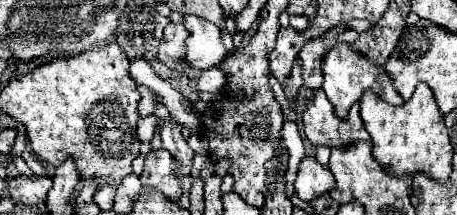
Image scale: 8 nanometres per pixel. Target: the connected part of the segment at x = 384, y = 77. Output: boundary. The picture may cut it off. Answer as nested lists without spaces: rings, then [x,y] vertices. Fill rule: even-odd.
[[[342,42],[342,44],[336,44],[324,58],[324,84],[322,84],[322,90],[326,92],[328,100],[332,102],[334,106],[334,112],[336,116],[340,118],[346,118],[348,116],[348,110],[354,102],[358,102],[362,98],[362,92],[366,88],[372,88],[376,94],[380,94],[380,98],[384,98],[386,102],[390,104],[402,104],[402,96],[398,96],[394,84],[392,84],[392,78],[388,78],[388,72],[384,70],[384,66],[378,66],[378,64],[372,64],[372,60],[368,60],[366,56],[360,56],[354,48],[350,48],[350,44]]]

